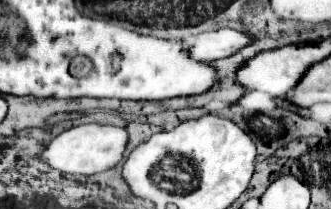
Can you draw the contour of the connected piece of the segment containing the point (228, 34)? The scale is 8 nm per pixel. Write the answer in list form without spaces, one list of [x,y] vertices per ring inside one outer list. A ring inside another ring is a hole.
[[[218,29],[212,33],[202,33],[196,37],[192,47],[192,57],[198,61],[216,61],[234,55],[242,47],[250,45],[254,39],[246,33],[234,29]]]

